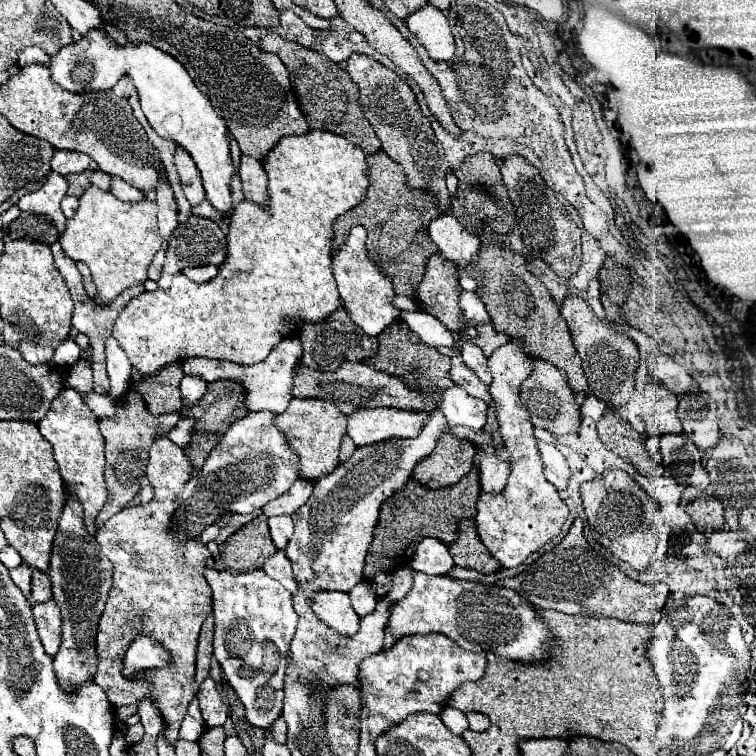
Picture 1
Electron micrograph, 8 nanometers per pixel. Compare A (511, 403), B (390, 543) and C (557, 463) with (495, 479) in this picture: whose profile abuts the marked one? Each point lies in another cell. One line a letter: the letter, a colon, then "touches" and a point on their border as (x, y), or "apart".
A: touches (507, 476)
B: touches (479, 470)
C: apart

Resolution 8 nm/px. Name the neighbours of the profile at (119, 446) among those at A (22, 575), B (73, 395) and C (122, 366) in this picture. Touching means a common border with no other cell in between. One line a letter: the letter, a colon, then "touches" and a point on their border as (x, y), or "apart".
A: apart
B: touches (104, 472)
C: touches (122, 395)

